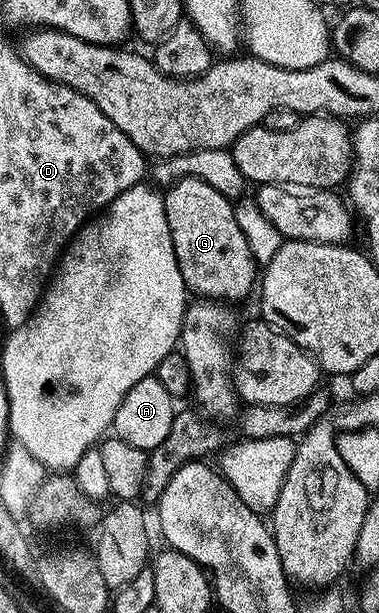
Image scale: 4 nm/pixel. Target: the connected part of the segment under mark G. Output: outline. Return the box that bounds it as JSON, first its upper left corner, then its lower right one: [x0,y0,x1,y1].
[163,177,257,303]

